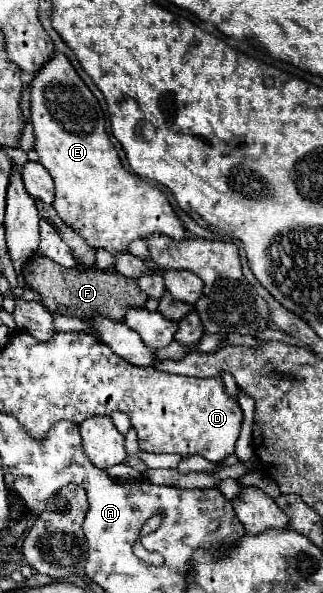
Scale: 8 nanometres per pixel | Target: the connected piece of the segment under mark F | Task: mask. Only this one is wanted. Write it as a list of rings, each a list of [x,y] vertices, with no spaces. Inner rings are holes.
[[[40,255],[28,263],[24,277],[28,285],[42,297],[42,303],[50,313],[60,313],[66,317],[90,319],[94,315],[102,315],[112,321],[124,321],[128,307],[144,307],[148,301],[148,297],[140,293],[136,281],[120,273],[104,273],[98,269],[64,269],[62,265],[56,265]]]

